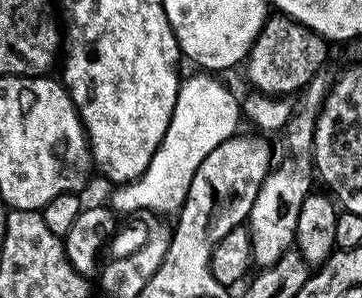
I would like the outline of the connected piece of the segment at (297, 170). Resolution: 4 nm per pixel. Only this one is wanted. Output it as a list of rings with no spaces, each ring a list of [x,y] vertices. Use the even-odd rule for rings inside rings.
[[[319,72],[306,84],[306,88],[301,90],[297,98],[298,105],[296,101],[286,128],[281,134],[282,145],[290,154],[283,159],[279,169],[278,166],[271,168],[250,208],[248,232],[252,261],[255,266],[265,267],[276,263],[276,259],[280,259],[280,255],[294,245],[296,219],[300,215],[300,207],[304,199],[312,191],[310,176],[313,178],[316,173],[311,157],[314,151],[314,127],[332,84],[331,78],[329,76],[326,78],[325,75],[325,72]]]

